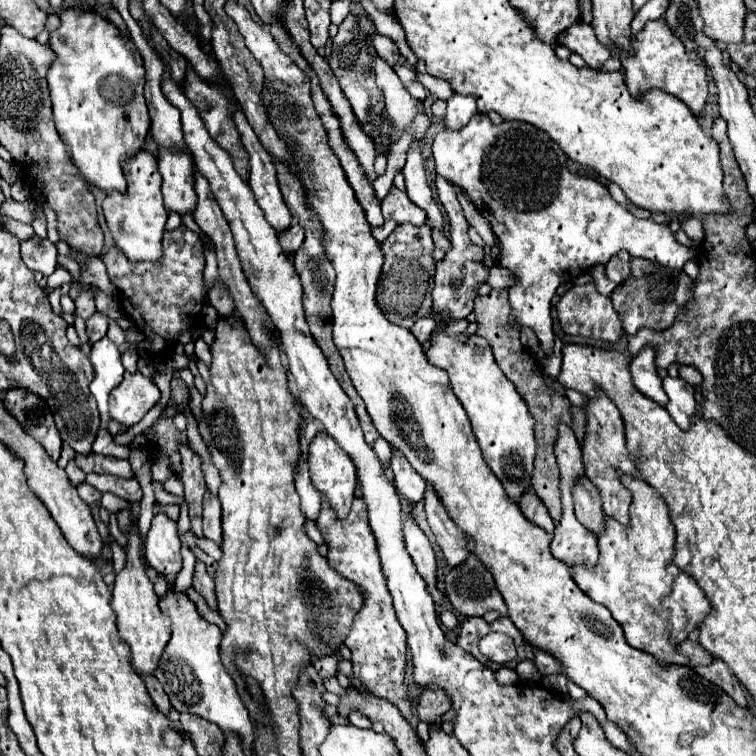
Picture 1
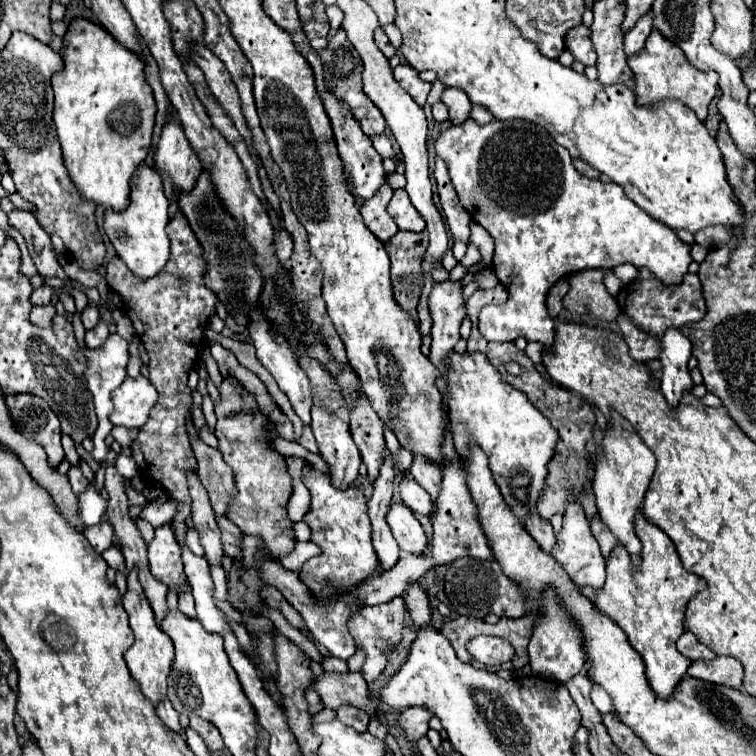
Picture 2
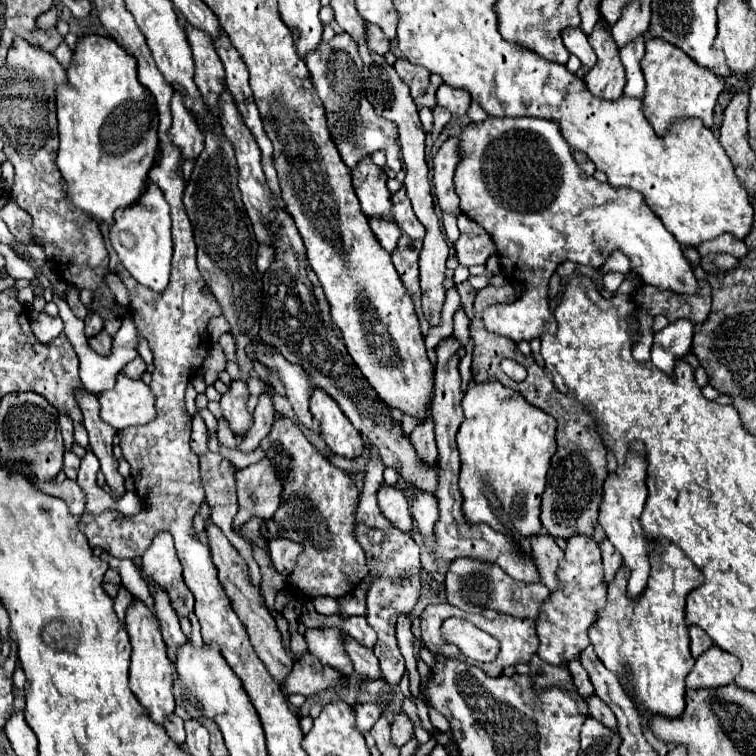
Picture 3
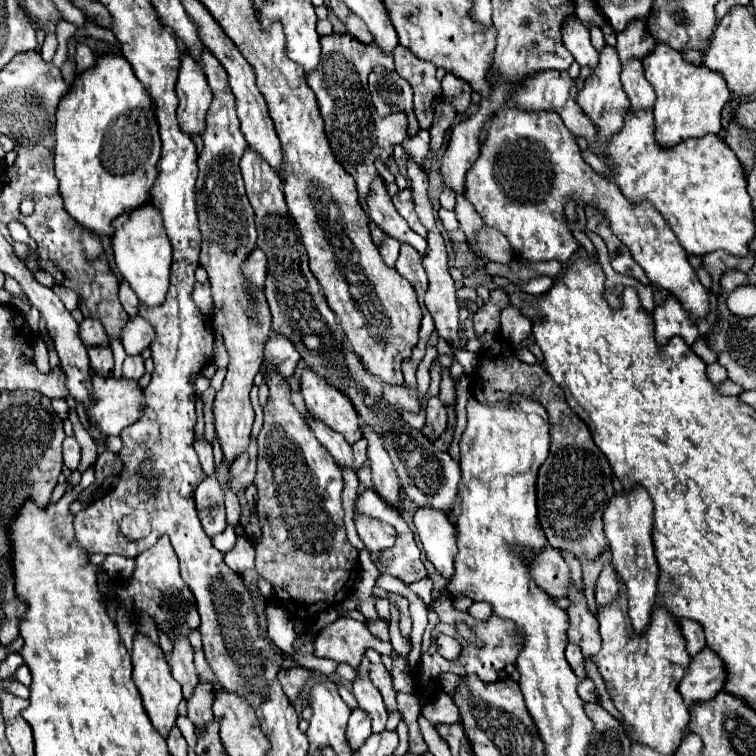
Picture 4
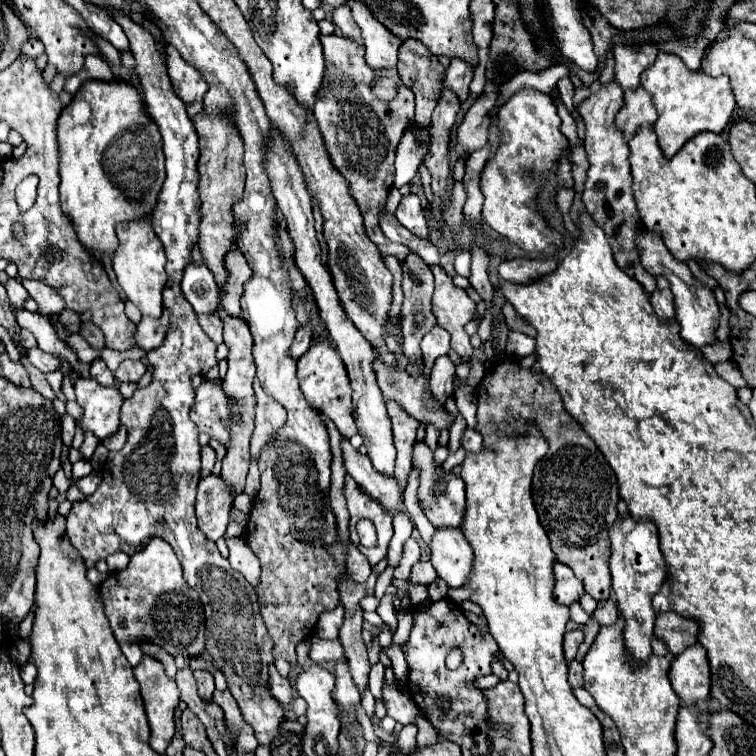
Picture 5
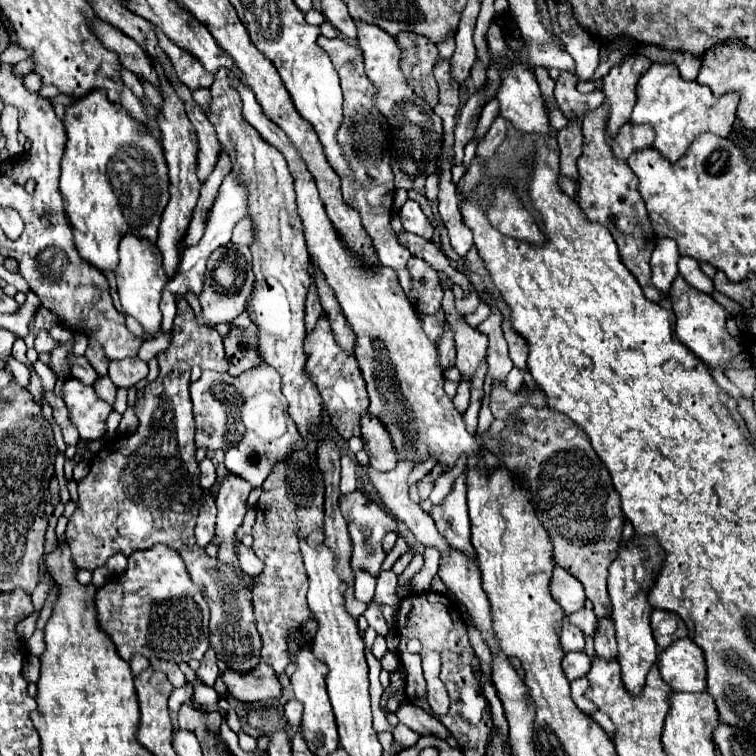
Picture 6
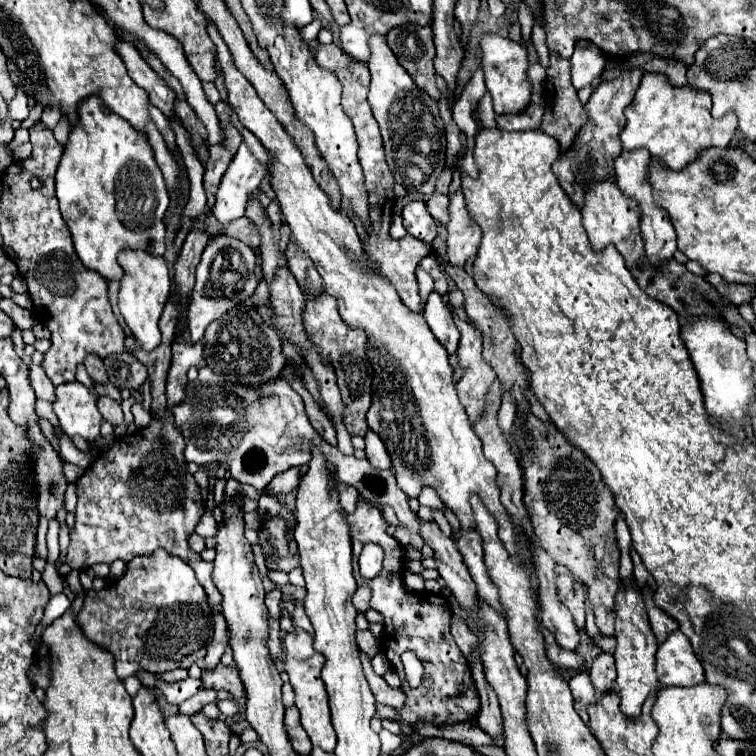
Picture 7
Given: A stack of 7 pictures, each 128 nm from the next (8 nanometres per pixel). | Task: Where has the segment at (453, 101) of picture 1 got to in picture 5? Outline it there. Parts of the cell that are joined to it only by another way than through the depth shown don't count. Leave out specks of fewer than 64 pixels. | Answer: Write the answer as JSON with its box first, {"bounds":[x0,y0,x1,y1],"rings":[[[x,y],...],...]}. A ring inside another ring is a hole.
{"bounds":[444,58,474,102],"rings":[[[454,58],[446,70],[446,78],[444,78],[444,86],[458,96],[460,102],[464,102],[468,98],[468,84],[472,80],[474,68],[470,64],[466,64],[464,60]]]}

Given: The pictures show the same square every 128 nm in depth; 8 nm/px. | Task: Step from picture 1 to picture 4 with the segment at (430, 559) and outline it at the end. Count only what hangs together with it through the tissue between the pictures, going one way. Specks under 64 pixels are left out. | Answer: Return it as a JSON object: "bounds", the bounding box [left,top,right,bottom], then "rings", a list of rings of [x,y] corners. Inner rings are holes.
{"bounds":[364,426,402,510],"rings":[[[364,426],[364,438],[368,440],[368,456],[372,466],[372,482],[376,488],[376,494],[394,510],[402,508],[400,500],[400,478],[396,476],[396,470],[392,468],[392,460],[384,446],[380,444],[380,436],[372,432],[372,428]]]}

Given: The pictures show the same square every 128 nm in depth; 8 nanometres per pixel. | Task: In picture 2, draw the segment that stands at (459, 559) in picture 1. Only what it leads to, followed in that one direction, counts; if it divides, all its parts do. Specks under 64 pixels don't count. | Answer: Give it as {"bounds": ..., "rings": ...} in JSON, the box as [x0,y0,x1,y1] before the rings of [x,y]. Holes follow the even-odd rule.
{"bounds":[410,456,442,504],"rings":[[[414,456],[414,462],[412,462],[412,468],[410,468],[414,480],[426,488],[426,492],[430,494],[432,498],[432,504],[436,502],[438,494],[440,494],[440,482],[442,482],[442,470],[438,466],[434,466],[432,462],[424,460],[422,456]]]}

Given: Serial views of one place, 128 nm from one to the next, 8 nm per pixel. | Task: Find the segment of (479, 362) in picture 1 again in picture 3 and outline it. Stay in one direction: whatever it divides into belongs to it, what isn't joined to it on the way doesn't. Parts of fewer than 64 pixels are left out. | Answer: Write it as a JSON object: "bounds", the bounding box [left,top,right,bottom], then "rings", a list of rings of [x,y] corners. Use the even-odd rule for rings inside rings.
{"bounds":[456,380,556,538],"rings":[[[486,380],[486,382],[468,382],[466,394],[462,398],[462,408],[464,408],[464,422],[458,428],[456,440],[458,440],[458,452],[462,460],[462,470],[460,470],[460,490],[464,496],[464,514],[468,522],[484,522],[496,528],[498,532],[512,534],[514,538],[530,538],[534,534],[540,534],[542,524],[540,524],[540,500],[546,490],[546,474],[550,468],[550,460],[556,452],[556,420],[548,416],[546,412],[538,410],[536,406],[528,404],[518,392],[502,386],[498,380]],[[482,480],[488,480],[490,486],[494,488],[496,496],[500,498],[500,504],[506,512],[510,512],[514,528],[508,530],[504,528],[498,518],[492,514],[486,496],[482,494]]]}

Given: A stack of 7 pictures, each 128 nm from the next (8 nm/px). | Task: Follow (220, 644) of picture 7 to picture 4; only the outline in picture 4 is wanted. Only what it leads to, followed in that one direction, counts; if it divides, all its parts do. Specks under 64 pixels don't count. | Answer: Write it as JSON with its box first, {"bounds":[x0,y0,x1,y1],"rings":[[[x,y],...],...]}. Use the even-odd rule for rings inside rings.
{"bounds":[188,684,214,728],"rings":[[[200,684],[196,688],[196,692],[192,694],[192,698],[188,698],[188,718],[192,720],[192,724],[196,728],[204,728],[210,720],[214,720],[212,716],[212,686],[210,684]]]}

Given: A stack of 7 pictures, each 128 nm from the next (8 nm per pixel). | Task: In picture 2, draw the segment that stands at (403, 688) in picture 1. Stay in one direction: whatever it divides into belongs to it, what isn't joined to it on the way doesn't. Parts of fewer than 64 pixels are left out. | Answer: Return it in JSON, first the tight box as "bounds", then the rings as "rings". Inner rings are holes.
{"bounds":[302,466,404,682],"rings":[[[312,466],[306,470],[304,482],[312,492],[312,510],[304,516],[304,522],[312,528],[312,542],[322,546],[322,554],[302,566],[304,582],[310,582],[310,590],[320,596],[326,596],[334,590],[348,590],[352,584],[372,576],[380,564],[370,538],[372,528],[366,514],[368,500],[354,486],[348,490],[336,490],[330,482],[330,476],[314,470]],[[394,598],[390,602],[364,607],[357,611],[347,622],[349,633],[354,639],[356,648],[360,648],[366,654],[366,662],[360,670],[360,674],[364,676],[366,682],[376,682],[382,674],[384,668],[388,664],[390,654],[394,652],[394,648],[400,644],[402,640],[402,628],[404,628],[404,604],[400,598]]]}

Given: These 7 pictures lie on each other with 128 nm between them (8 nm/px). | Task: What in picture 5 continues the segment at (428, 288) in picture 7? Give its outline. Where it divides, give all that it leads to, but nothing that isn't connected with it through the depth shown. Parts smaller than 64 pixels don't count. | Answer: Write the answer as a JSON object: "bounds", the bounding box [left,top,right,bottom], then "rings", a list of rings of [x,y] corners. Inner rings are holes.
{"bounds":[422,326,450,376],"rings":[[[434,326],[430,330],[430,334],[426,334],[424,340],[422,340],[422,354],[424,354],[424,360],[426,360],[426,370],[424,370],[426,376],[430,376],[434,360],[442,354],[448,354],[448,350],[450,350],[448,332],[444,332],[444,328],[440,328],[440,326]]]}

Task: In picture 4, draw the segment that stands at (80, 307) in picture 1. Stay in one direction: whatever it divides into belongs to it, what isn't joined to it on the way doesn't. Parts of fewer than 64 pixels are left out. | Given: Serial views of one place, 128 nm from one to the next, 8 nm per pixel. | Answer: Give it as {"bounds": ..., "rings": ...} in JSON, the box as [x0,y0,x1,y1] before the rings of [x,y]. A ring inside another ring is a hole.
{"bounds":[80,318,108,346],"rings":[[[84,318],[84,322],[80,324],[80,338],[86,346],[108,346],[106,330],[100,320],[94,318]]]}

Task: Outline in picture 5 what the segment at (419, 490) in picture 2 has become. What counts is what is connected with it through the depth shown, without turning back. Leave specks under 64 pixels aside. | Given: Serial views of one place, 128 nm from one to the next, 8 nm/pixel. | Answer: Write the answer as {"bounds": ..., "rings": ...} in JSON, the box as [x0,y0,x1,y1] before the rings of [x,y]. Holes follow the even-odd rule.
{"bounds":[430,528,472,588],"rings":[[[436,528],[430,542],[430,558],[438,576],[450,588],[458,588],[468,580],[472,570],[472,548],[460,528]]]}

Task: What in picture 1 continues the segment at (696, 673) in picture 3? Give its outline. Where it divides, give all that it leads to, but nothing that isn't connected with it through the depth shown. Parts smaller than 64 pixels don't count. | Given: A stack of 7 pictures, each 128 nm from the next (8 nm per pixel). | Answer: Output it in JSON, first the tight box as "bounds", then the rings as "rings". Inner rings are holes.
{"bounds":[696,660,746,708],"rings":[[[714,660],[708,666],[700,666],[700,668],[696,668],[696,672],[700,676],[704,676],[706,680],[710,680],[712,684],[720,686],[728,696],[732,696],[732,700],[736,704],[740,704],[742,708],[746,706],[746,696],[744,696],[740,682],[736,680],[736,676],[730,672],[730,668],[722,660]]]}

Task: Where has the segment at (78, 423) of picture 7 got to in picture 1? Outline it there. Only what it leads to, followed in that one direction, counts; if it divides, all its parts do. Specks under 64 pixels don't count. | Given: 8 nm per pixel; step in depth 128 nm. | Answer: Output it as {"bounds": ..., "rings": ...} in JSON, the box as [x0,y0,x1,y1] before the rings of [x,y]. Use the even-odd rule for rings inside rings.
{"bounds":[110,372,160,426],"rings":[[[126,372],[124,380],[110,392],[110,416],[124,426],[134,426],[158,400],[160,390],[152,378],[146,378],[140,372]]]}

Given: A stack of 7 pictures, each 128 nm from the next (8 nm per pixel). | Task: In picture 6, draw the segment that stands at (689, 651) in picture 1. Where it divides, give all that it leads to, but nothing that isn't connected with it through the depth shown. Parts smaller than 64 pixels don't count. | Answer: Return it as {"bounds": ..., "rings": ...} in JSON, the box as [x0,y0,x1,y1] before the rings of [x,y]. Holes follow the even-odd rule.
{"bounds":[651,610,688,650],"rings":[[[652,610],[651,628],[654,632],[654,640],[660,646],[660,650],[668,648],[674,640],[688,636],[688,628],[686,628],[684,620],[680,620],[678,614],[664,612],[664,610]]]}

